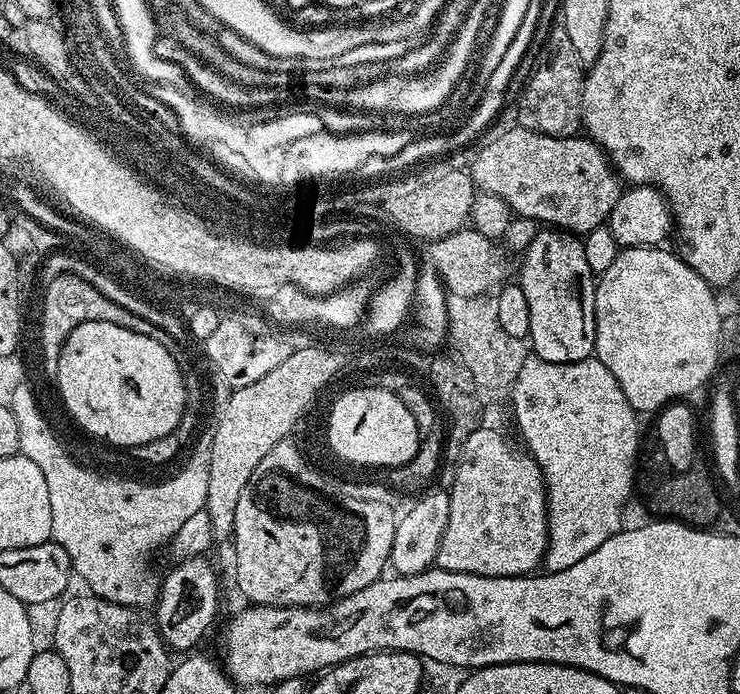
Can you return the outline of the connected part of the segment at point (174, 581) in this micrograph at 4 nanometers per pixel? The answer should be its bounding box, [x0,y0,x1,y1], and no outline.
[154,557,220,651]

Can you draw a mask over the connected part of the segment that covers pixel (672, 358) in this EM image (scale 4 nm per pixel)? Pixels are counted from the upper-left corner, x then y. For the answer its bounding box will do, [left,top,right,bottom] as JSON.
[594,246,722,414]

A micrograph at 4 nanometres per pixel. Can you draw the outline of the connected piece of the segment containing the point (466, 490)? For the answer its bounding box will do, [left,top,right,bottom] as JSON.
[435,426,548,576]

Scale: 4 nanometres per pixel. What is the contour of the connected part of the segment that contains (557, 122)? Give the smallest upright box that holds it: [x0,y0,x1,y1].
[516,25,584,137]

